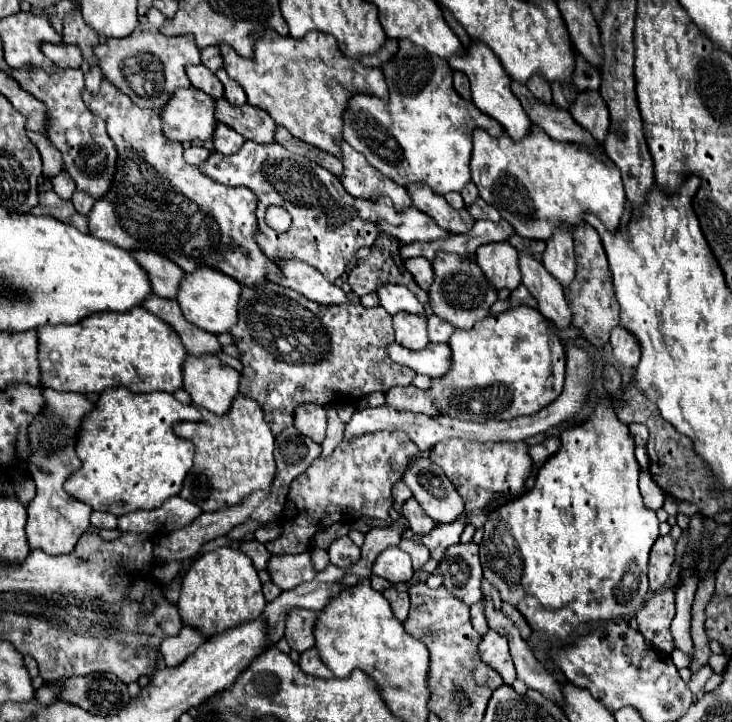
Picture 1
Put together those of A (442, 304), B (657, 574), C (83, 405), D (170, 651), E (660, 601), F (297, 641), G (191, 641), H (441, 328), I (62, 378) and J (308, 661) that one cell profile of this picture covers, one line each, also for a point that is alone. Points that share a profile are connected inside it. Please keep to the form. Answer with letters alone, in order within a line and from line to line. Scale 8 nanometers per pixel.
A
B
C
D G
E
F
H
I
J

